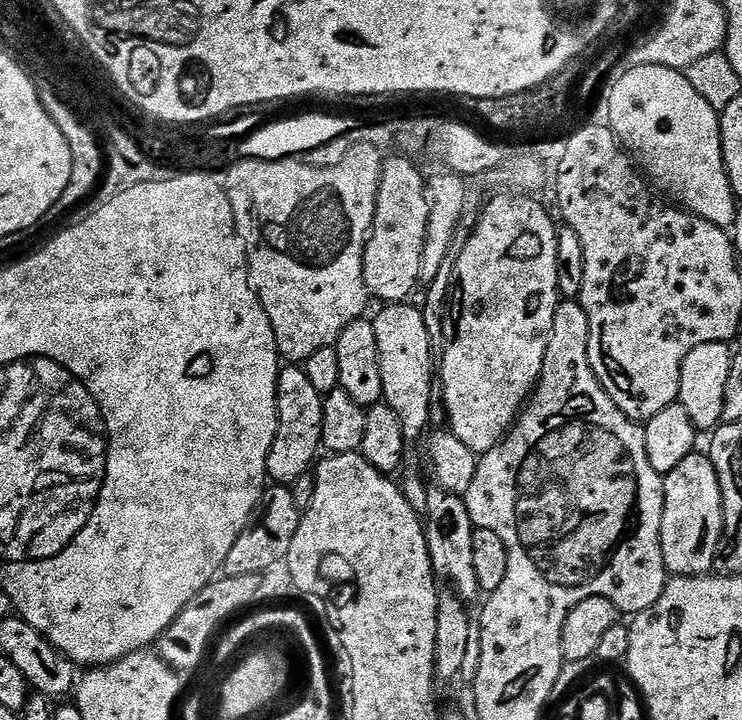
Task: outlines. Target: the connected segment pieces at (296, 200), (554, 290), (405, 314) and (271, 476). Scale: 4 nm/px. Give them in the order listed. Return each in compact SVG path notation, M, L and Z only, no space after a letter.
M353 143L350 154L338 162L338 166L329 168L315 168L306 166L303 159L289 158L286 160L258 160L255 158L240 158L240 161L228 172L228 177L223 177L224 193L230 198L230 206L234 210L234 222L242 242L246 246L248 255L248 277L256 297L262 302L266 310L266 318L270 318L270 326L274 326L274 338L281 357L288 362L306 362L310 354L317 350L331 348L337 338L350 326L350 322L361 319L365 315L364 307L370 301L370 293L364 281L364 251L368 245L368 234L372 231L374 214L376 213L376 199L378 186L382 178L385 157L380 156L381 149L372 144Z
M500 194L496 196L484 208L484 213L479 213L476 228L472 237L466 242L466 248L458 258L457 266L454 267L453 285L450 299L450 327L447 329L444 357L438 361L438 378L444 383L444 404L447 412L447 427L470 446L477 454L490 451L498 446L501 440L508 435L516 417L520 415L525 404L536 390L536 384L540 381L542 366L546 358L546 346L550 342L550 334L554 330L554 314L562 299L558 290L558 250L556 249L556 234L558 231L553 217L548 215L543 203L529 198L524 194Z
M412 302L389 304L381 309L381 312L374 316L374 334L378 334L383 403L388 404L394 414L398 414L404 439L412 442L420 435L423 437L430 428L430 392L434 379L430 337L426 332L421 309L412 305Z
M284 366L278 374L276 405L278 430L274 434L274 446L270 446L268 455L268 480L276 486L290 486L298 482L298 478L309 475L321 455L324 397L318 394L318 390L314 390L303 367Z

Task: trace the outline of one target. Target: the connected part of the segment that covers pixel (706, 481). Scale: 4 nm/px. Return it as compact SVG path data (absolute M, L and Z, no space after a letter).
M707 455L682 458L664 476L662 510L662 558L673 577L702 576L713 571L724 538L724 507L718 474Z

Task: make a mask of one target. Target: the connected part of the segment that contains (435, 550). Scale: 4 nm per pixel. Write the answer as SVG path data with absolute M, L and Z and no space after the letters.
M439 486L428 488L425 532L430 550L433 572L439 579L448 580L451 589L461 600L472 602L481 593L477 578L474 577L475 524L470 518L463 497L454 495Z

